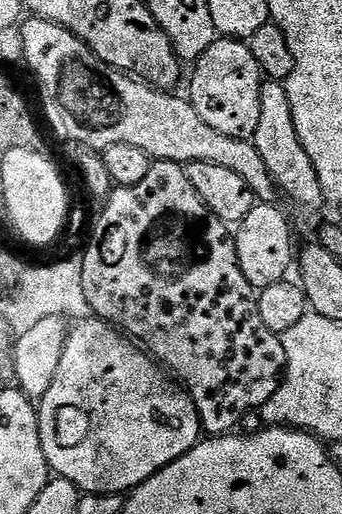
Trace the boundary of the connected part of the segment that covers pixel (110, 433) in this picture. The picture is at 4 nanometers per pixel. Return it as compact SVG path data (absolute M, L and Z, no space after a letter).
M97 318L89 319L82 320L75 328L73 325L69 329L66 345L64 346L64 354L60 358L60 367L57 368L56 374L52 378L52 386L48 386L48 394L44 394L41 400L37 401L36 407L38 410L38 421L40 422L40 444L44 446L44 454L46 455L46 461L51 473L55 477L75 484L79 493L126 494L138 488L148 478L155 476L164 466L176 462L176 458L188 454L188 450L192 450L198 445L198 441L202 436L199 412L196 410L196 406L185 387L171 379L137 343L131 342L119 329L107 324L106 321Z

